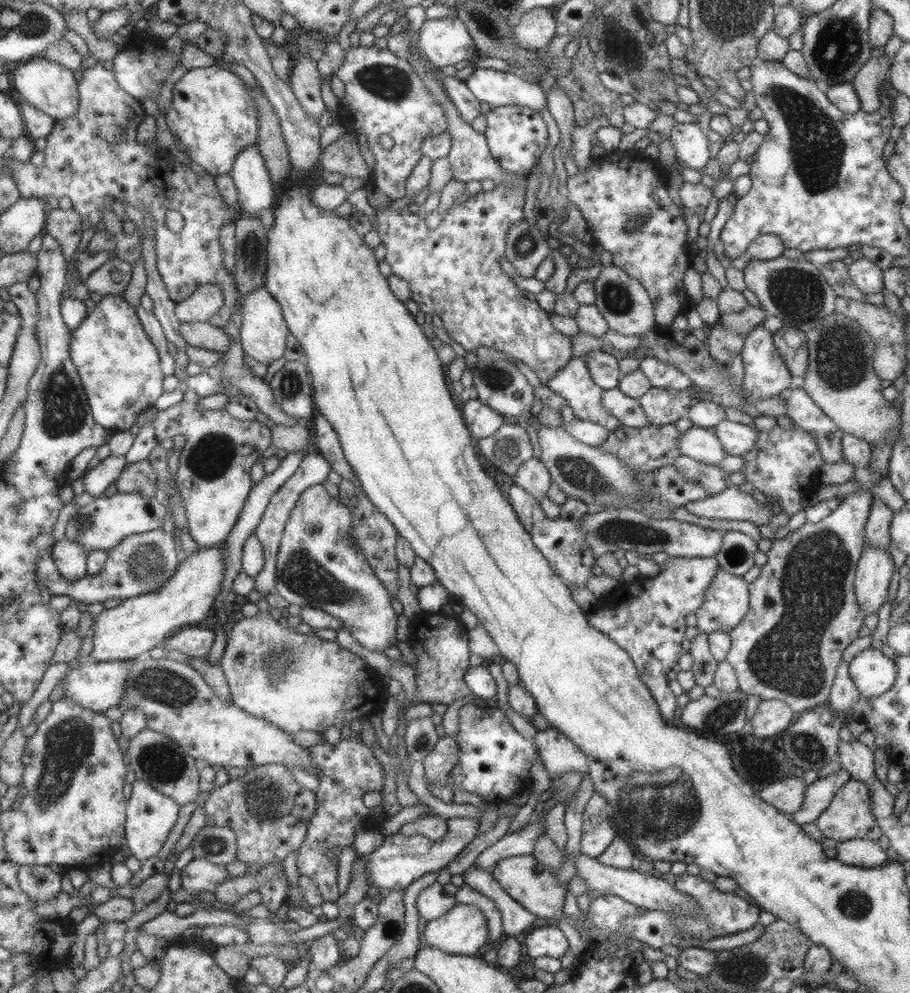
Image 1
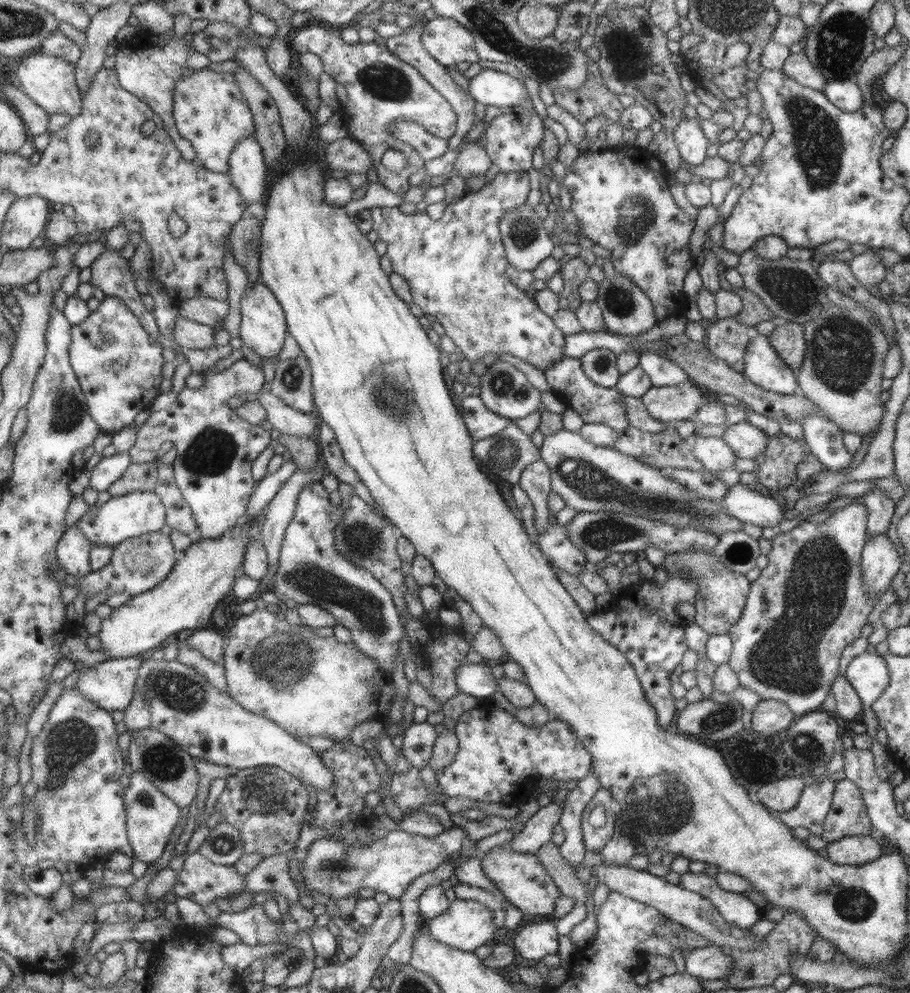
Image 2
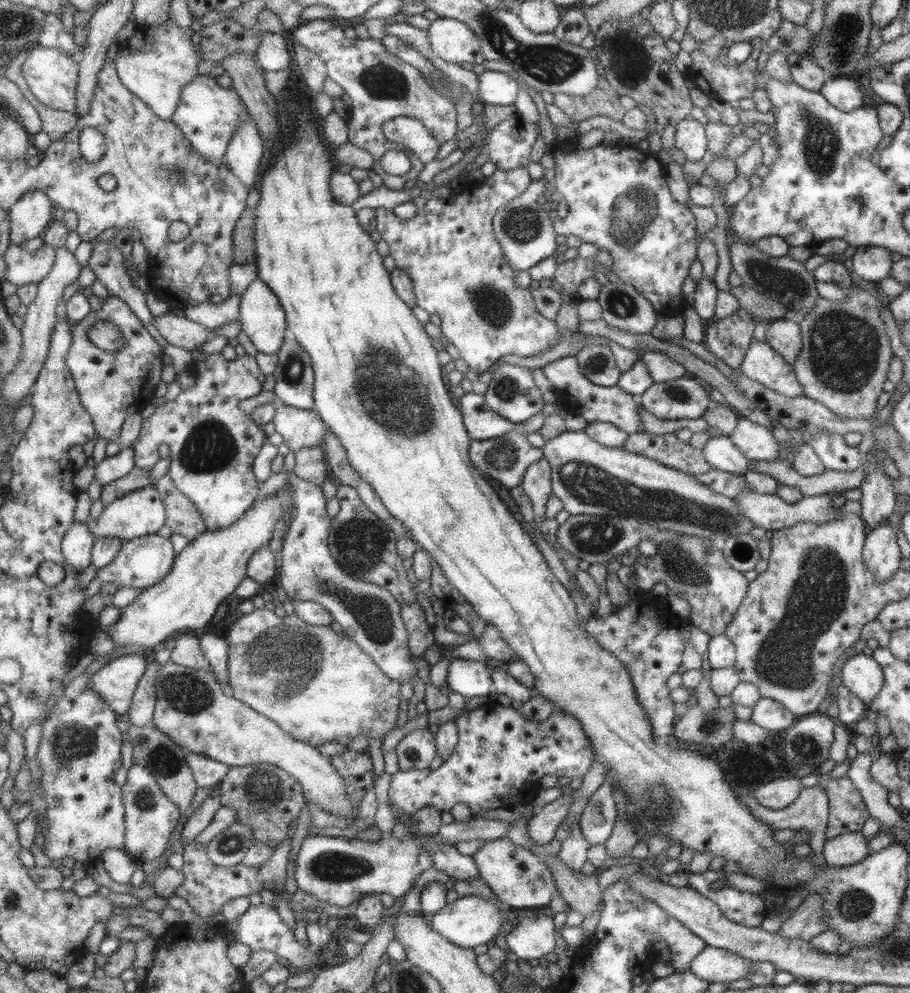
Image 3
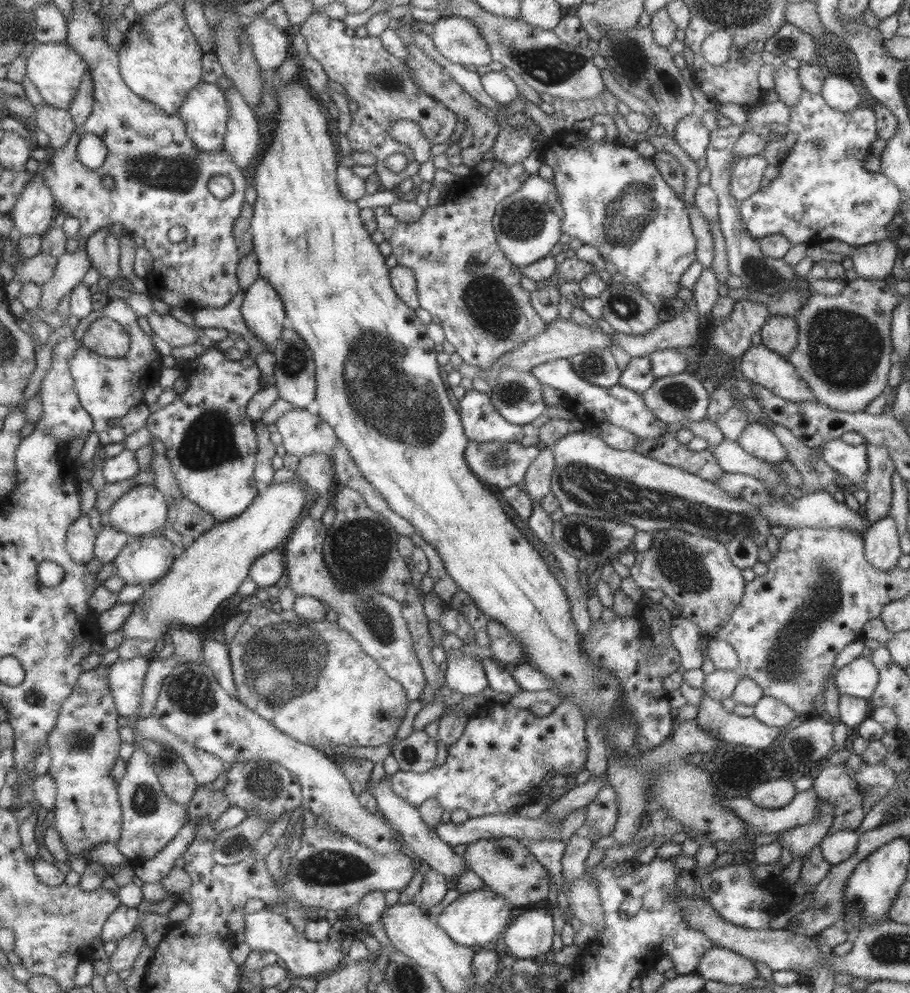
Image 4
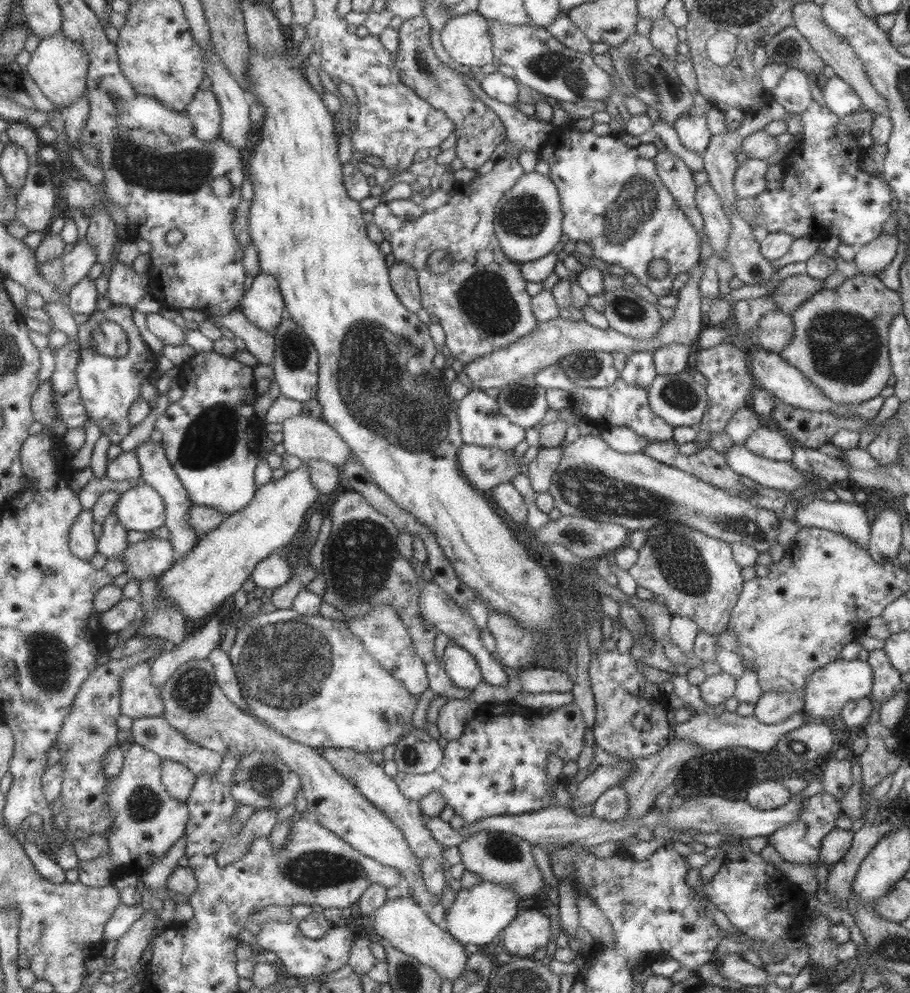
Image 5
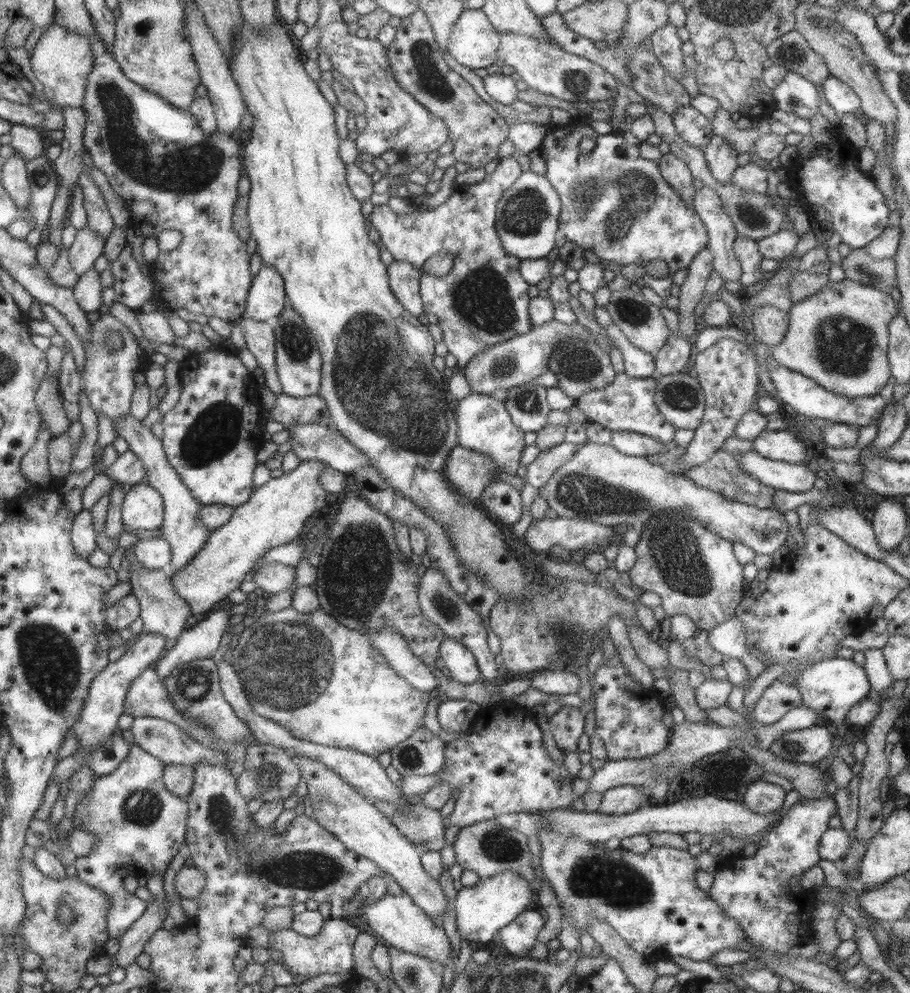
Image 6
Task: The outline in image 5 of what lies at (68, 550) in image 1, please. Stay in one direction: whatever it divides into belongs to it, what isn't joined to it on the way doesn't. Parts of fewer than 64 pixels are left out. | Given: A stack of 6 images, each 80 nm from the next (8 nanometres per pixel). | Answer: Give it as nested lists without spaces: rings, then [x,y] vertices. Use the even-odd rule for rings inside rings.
[[[81,510],[70,526],[68,547],[73,556],[89,561],[96,552],[97,538],[93,535],[92,511]]]

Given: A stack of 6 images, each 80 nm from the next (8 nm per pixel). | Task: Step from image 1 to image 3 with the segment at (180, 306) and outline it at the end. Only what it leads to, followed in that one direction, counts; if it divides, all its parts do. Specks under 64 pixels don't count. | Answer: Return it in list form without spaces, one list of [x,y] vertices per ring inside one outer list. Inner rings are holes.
[[[229,296],[219,304],[197,304],[195,306],[184,306],[183,312],[187,320],[191,320],[208,330],[219,328],[229,324],[232,320],[239,318],[240,296]]]

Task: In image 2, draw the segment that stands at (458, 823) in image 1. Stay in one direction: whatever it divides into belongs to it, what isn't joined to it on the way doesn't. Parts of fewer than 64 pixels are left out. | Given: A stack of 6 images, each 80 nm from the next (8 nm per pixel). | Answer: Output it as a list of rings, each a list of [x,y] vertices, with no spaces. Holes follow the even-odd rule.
[[[454,824],[451,830],[431,837],[396,829],[363,848],[353,845],[347,852],[342,840],[317,838],[311,842],[305,858],[299,863],[301,884],[319,894],[325,894],[331,901],[347,898],[354,893],[372,892],[385,892],[389,898],[401,899],[414,878],[437,868],[449,855],[459,852],[467,841],[465,831]]]

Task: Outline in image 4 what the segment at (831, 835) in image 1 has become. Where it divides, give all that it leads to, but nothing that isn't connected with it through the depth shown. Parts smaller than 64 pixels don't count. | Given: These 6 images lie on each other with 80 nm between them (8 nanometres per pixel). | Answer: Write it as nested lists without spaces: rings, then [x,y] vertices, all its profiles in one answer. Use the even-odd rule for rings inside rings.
[[[825,765],[820,775],[812,780],[816,796],[826,800],[834,808],[833,822],[827,834],[837,830],[855,831],[863,818],[862,791],[848,776],[841,765]]]

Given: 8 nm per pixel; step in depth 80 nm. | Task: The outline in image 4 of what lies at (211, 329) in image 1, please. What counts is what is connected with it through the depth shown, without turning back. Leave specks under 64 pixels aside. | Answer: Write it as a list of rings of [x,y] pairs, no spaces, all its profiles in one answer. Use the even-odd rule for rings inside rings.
[[[151,311],[146,317],[152,332],[171,347],[181,348],[180,346],[195,343],[196,338],[203,334],[201,327],[186,326],[169,313],[162,315]]]

